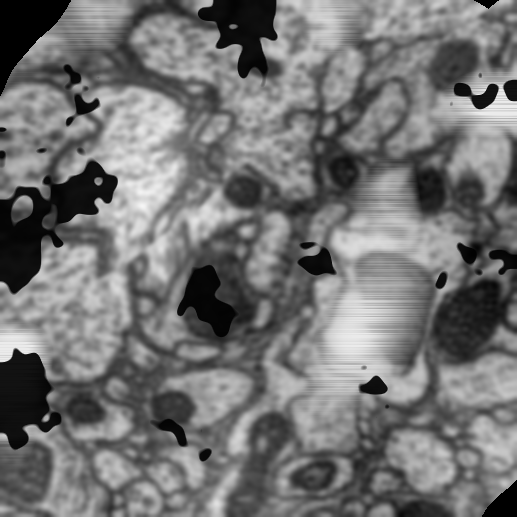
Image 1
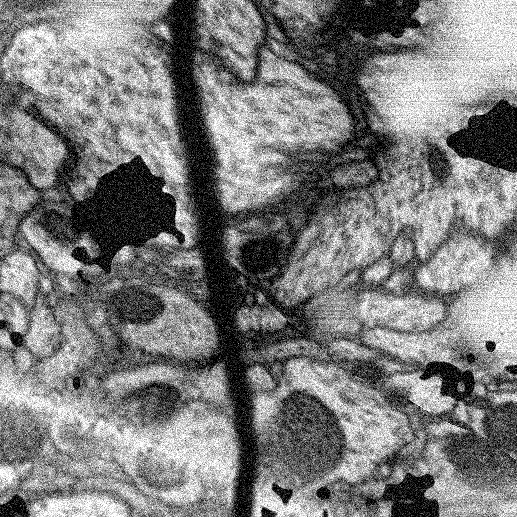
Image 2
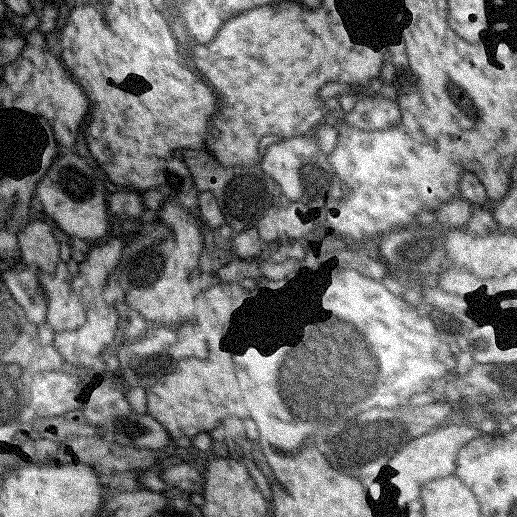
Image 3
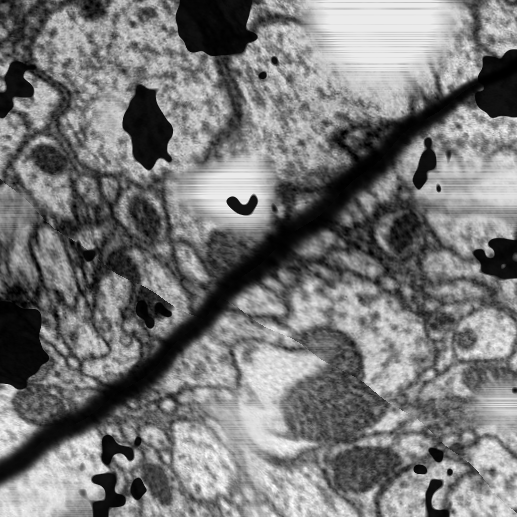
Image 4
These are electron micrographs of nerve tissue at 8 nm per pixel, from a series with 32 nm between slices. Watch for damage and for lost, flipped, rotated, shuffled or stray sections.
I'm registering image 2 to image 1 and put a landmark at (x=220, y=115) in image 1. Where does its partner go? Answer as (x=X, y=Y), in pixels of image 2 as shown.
(x=372, y=166)

